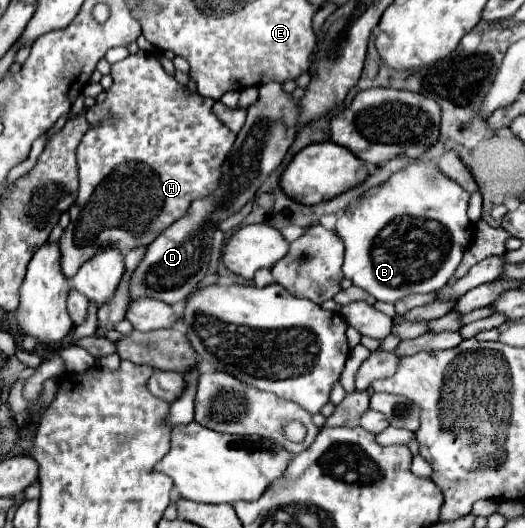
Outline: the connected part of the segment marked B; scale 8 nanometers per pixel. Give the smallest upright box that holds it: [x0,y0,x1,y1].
[336,162,474,302]

